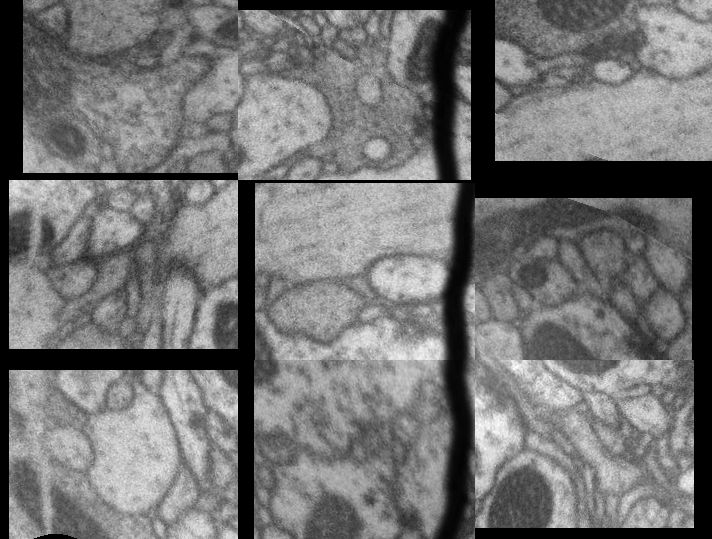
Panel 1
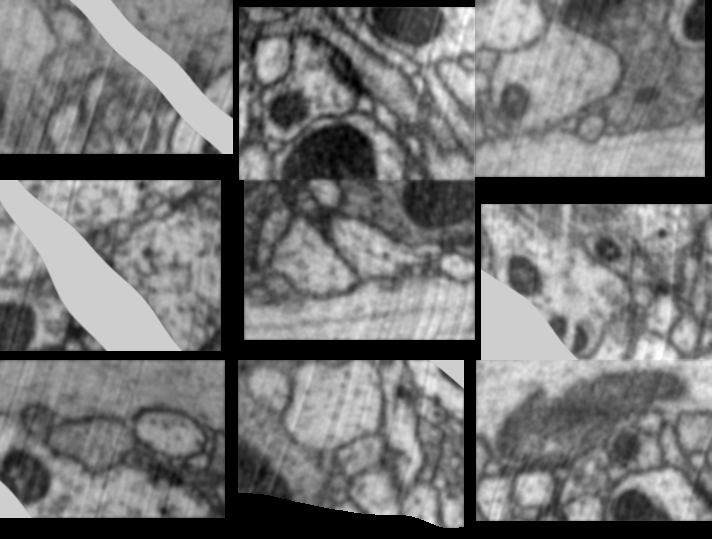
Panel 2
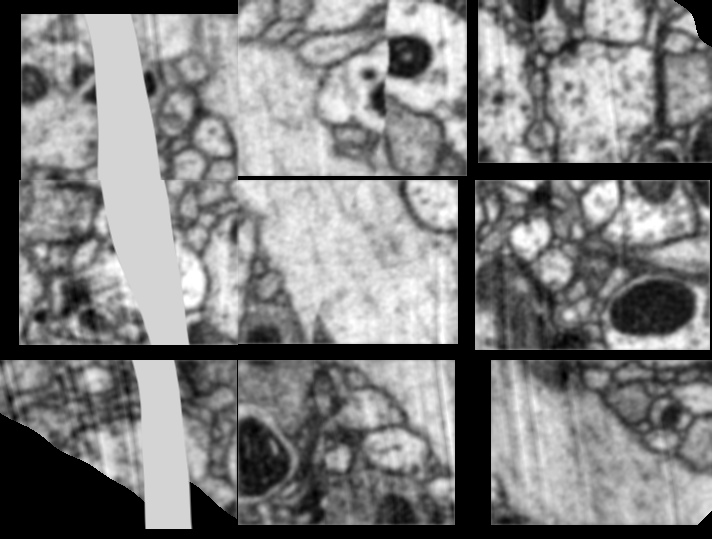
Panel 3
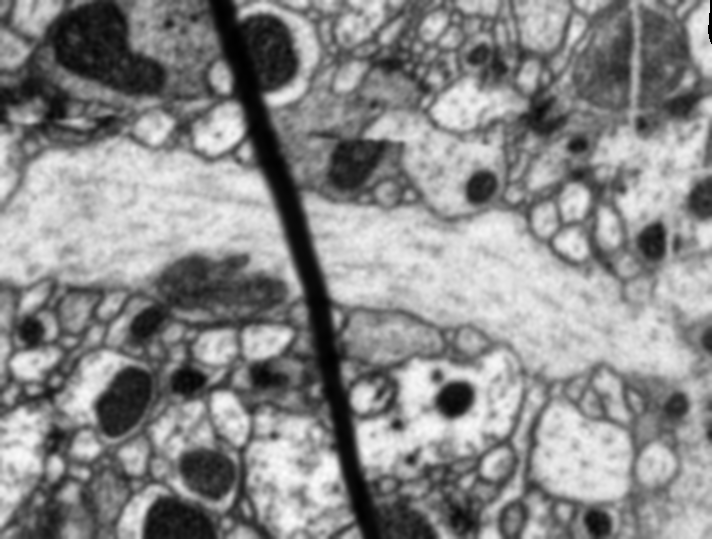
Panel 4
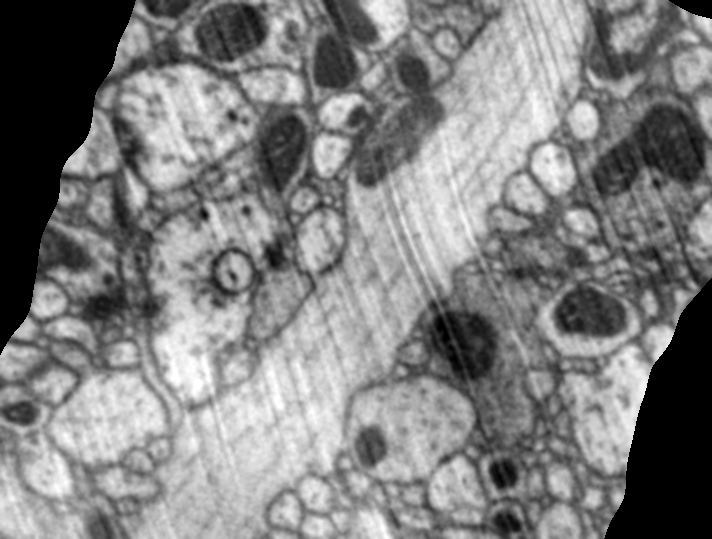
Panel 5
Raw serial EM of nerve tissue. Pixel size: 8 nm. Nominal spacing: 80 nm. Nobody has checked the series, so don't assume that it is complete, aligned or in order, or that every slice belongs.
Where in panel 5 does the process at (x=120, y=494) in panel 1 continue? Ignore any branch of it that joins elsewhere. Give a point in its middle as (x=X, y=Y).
(x=107, y=414)

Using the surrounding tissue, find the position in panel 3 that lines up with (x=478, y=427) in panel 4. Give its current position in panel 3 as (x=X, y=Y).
(x=413, y=21)

